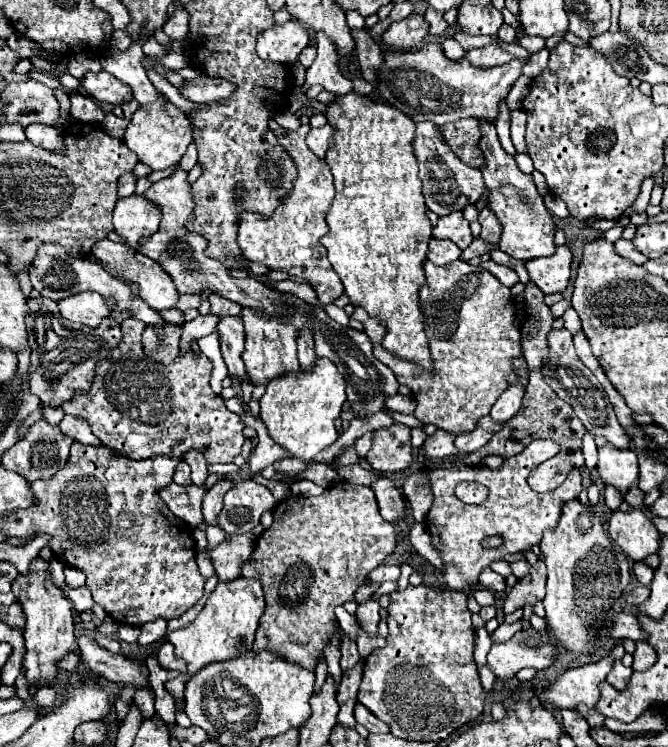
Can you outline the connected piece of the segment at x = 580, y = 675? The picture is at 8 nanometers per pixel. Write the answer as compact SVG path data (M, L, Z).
M616 640L614 648L610 650L608 656L604 656L604 658L598 660L598 662L590 662L590 664L586 664L586 666L578 666L578 668L566 670L562 676L558 676L558 680L556 680L554 684L550 684L550 688L542 688L542 690L534 688L534 690L532 690L532 692L534 692L534 698L538 698L540 704L550 704L550 706L560 708L560 710L568 708L568 710L574 710L574 712L582 714L582 716L586 718L586 722L590 724L590 728L604 728L604 720L606 720L606 718L604 718L604 714L600 714L600 712L596 710L598 684L600 684L602 680L606 680L608 672L612 670L612 662L616 662L616 658L622 658L624 654L626 654L626 650L624 650L624 646L622 646L622 640Z

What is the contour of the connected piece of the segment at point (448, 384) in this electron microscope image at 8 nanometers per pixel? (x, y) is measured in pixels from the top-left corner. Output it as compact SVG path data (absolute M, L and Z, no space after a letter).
M426 260L424 270L426 284L420 288L420 308L424 312L424 330L434 358L434 372L420 370L386 352L380 346L384 326L362 308L354 308L352 318L364 324L364 332L374 344L374 356L394 372L400 384L412 390L418 402L414 416L460 436L474 430L476 422L490 412L496 398L508 388L506 376L514 374L512 362L522 358L520 330L514 324L514 302L510 288L492 278L482 266L460 260L448 266L434 266Z

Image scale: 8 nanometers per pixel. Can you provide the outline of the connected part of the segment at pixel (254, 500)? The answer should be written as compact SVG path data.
M244 480L224 496L224 508L218 514L218 524L228 536L250 532L258 526L260 516L276 506L274 494L252 480Z

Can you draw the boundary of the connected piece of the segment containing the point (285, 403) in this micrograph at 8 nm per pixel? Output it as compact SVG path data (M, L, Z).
M318 358L310 372L284 374L266 386L266 394L260 400L260 420L266 424L272 440L288 450L288 458L274 462L276 472L286 476L286 480L282 480L286 486L296 482L298 474L314 464L312 460L316 454L332 446L340 436L334 420L340 416L342 404L346 402L344 388L346 382L342 374L332 362L328 362L328 358Z

